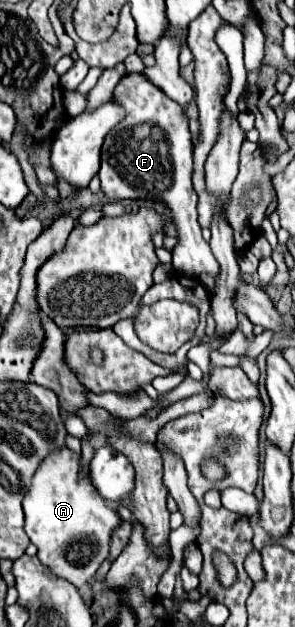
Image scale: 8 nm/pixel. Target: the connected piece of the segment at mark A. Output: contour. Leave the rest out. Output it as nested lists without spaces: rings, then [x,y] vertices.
[[[69,449],[49,455],[33,477],[31,491],[23,501],[25,511],[25,533],[37,547],[39,561],[49,567],[49,571],[61,579],[67,579],[75,587],[83,587],[99,569],[99,565],[109,557],[109,543],[113,529],[121,523],[115,509],[107,507],[105,499],[91,487],[89,477],[79,477],[79,455]]]

